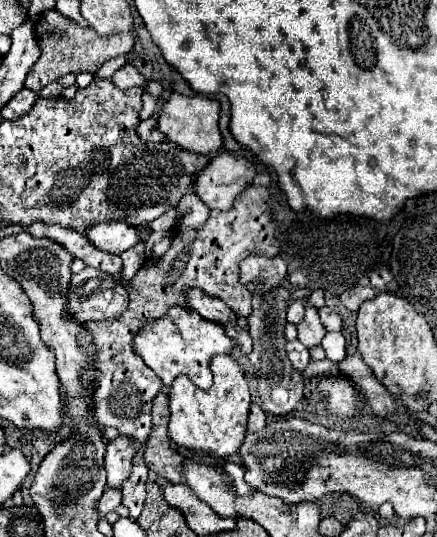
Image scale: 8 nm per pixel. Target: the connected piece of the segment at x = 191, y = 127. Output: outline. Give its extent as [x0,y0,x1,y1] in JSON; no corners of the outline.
[158,92,222,154]

